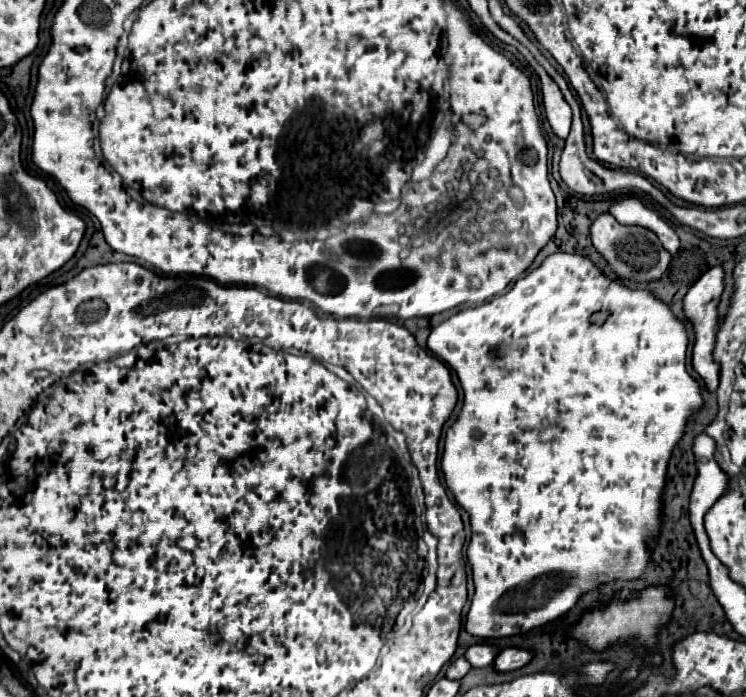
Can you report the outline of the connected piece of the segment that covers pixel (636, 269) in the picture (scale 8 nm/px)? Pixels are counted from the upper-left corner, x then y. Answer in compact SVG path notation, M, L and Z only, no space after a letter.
M600 214L594 220L590 234L592 234L594 248L600 252L600 256L608 262L610 270L618 278L626 278L634 282L652 282L652 280L658 280L670 264L670 254L662 248L654 232L640 226L624 226L616 222L610 214Z

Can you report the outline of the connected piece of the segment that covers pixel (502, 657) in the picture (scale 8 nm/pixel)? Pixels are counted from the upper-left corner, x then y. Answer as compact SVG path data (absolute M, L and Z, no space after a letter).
M506 648L506 650L502 650L502 652L496 656L496 660L494 660L494 670L496 670L496 672L518 670L518 668L522 668L530 658L532 658L532 654L530 654L528 650Z

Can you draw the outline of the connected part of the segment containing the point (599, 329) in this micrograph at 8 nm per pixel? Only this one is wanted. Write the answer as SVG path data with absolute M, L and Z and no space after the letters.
M550 254L540 268L528 272L502 296L476 306L464 308L440 326L427 340L427 349L436 358L452 366L464 390L464 406L458 420L446 432L442 470L456 502L470 514L472 540L468 562L474 578L474 598L466 614L466 632L476 638L504 638L528 632L566 614L580 594L594 590L606 576L634 580L648 564L644 540L660 532L660 492L664 488L666 466L674 444L682 438L688 416L702 406L700 386L686 372L688 334L684 324L672 316L670 308L656 300L648 290L626 288L608 280L588 258L578 254Z

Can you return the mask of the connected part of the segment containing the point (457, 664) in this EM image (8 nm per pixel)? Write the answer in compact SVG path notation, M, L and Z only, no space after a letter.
M458 658L458 660L454 660L454 662L448 664L448 668L446 668L446 678L448 678L448 680L460 680L468 670L470 670L470 664L468 664L464 658Z

